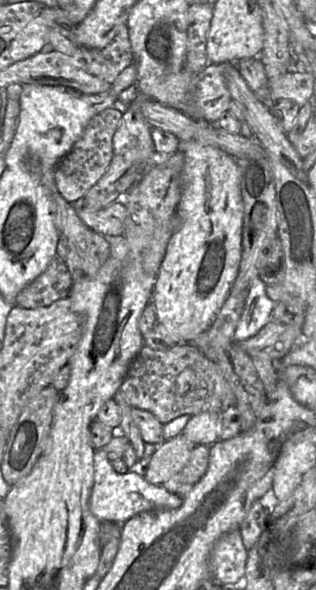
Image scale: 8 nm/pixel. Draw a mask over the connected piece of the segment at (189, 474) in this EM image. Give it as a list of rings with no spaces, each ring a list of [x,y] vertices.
[[[197,445],[193,449],[187,465],[163,484],[168,492],[183,496],[200,481],[208,468],[209,447]]]

